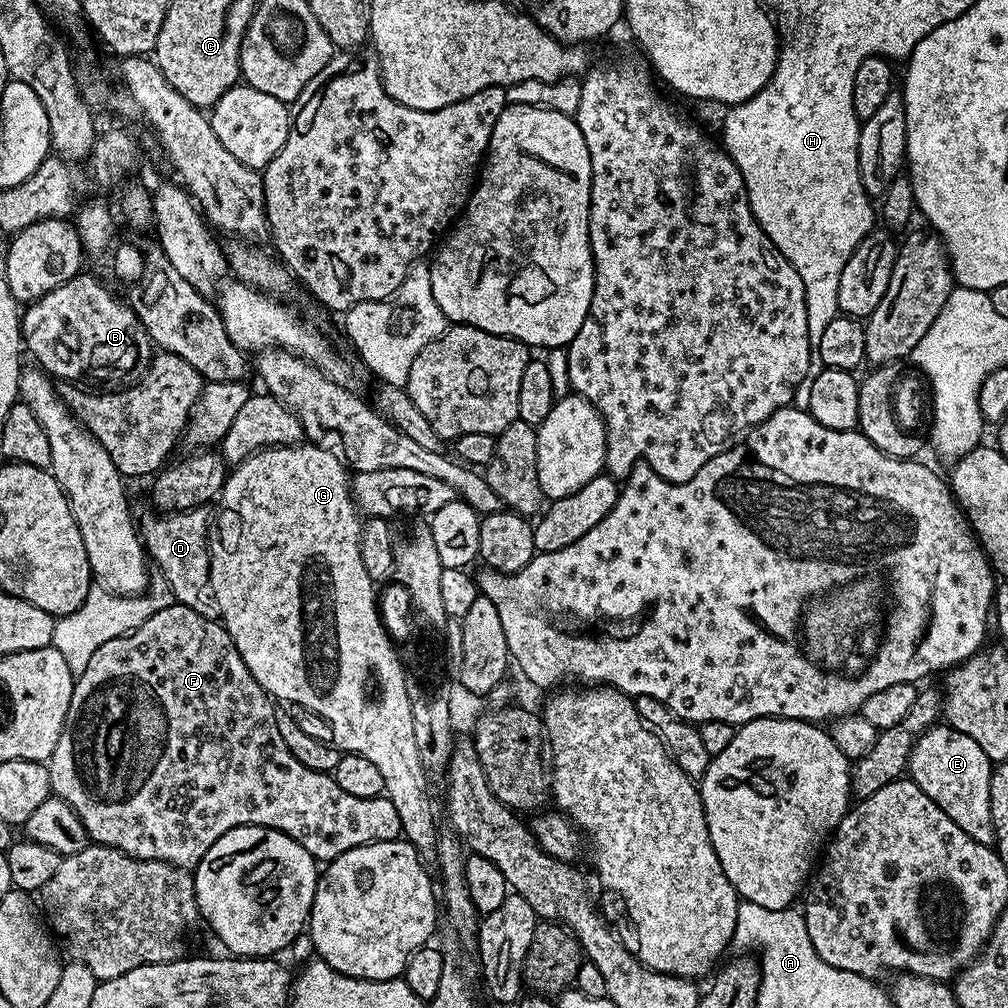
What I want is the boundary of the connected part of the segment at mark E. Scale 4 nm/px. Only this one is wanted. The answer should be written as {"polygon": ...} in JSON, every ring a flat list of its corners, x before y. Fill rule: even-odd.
{"polygon":[[951,726,927,728,912,747,908,759,907,775,958,826,966,830,974,842,992,846,996,843,994,819,991,817,990,784,993,761,966,734]]}

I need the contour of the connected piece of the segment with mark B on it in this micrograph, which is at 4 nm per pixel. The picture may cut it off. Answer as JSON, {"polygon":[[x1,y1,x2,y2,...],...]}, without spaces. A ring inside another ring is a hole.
{"polygon":[[77,274,62,286,42,294,42,298,32,301,23,309,20,330,22,344,33,356,35,363,43,371,64,382,85,382,84,380,120,380,123,376,140,378,147,373,154,359,154,345,146,334,142,322,128,307,127,303,112,297,112,292,104,284,99,284,92,276]]}

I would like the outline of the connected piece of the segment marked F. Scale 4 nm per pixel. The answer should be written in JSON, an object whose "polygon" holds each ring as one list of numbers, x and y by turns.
{"polygon":[[173,602,155,612,146,622,142,622,142,626,138,626,138,630,134,630,129,636,119,636,110,642,102,642,102,646,94,650,94,658,86,662,86,670,82,670,82,674,75,677,70,710,62,726,58,746,54,746,46,763,50,774,51,795,65,800,74,810,74,814,78,814,82,826,86,826,89,841,93,845,117,848,134,859,160,860,175,868,192,870,200,863,206,850,210,850,210,846,214,846,214,842,222,838,222,834,247,824,285,832,290,838,297,840,317,862,337,860,339,856,346,854,346,850,354,850,363,844,401,839,398,810,394,810,394,802,387,795,354,798,354,794,346,794,346,790,338,786,335,775,310,770,302,766,302,762,298,762,294,754,290,754,286,742,282,742,282,734,278,734,277,705,273,697,269,696,265,688,258,686,254,674,250,674,246,662,242,662,242,654,238,654,223,623,215,619,207,620,202,613,203,611]]}

